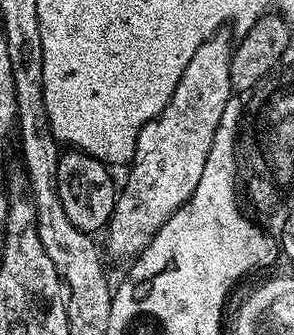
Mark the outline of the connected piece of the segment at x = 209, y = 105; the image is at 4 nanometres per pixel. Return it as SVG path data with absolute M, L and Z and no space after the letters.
M221 30L211 36L198 50L194 50L194 58L190 58L186 70L182 70L182 78L178 86L174 86L174 94L170 102L158 116L155 116L138 134L136 149L132 155L132 163L127 169L128 177L119 189L116 197L116 209L108 219L108 252L116 260L131 262L144 251L145 246L154 238L154 234L174 213L179 212L194 194L198 186L198 178L202 178L202 170L206 166L206 158L210 154L214 134L221 121L222 110L226 102L233 99L231 90L230 62L232 61L233 41L228 41L227 31Z

